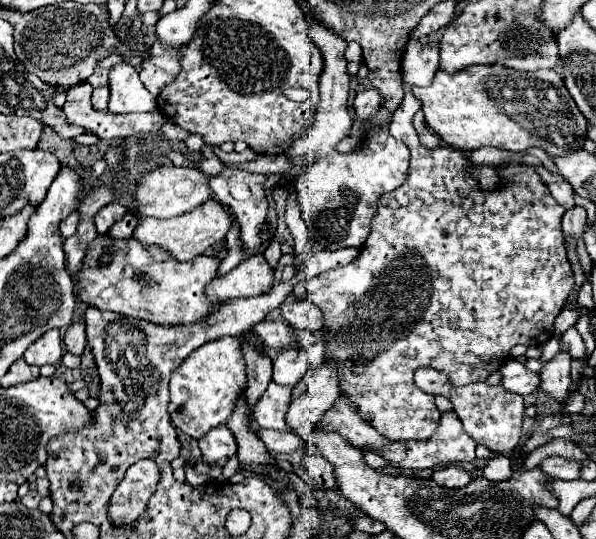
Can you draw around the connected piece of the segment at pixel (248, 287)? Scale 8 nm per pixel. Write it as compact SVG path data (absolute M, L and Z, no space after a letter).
M263 255L249 257L241 261L233 271L227 275L215 277L205 285L205 295L211 303L237 299L237 297L255 297L261 293L271 291L275 273L267 267Z

